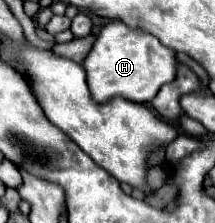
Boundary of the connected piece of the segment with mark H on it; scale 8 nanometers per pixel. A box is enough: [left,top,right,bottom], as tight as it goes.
[84,20,180,102]

